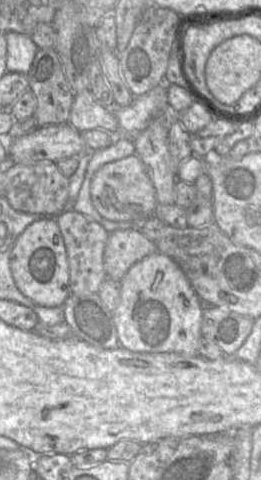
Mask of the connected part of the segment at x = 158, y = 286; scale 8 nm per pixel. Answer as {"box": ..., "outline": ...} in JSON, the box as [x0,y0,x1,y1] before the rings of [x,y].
{"box":[113,251,200,355],"outline":[[[159,251],[148,255],[134,263],[120,283],[120,300],[113,311],[119,346],[138,353],[199,355],[200,298],[173,259]]]}

